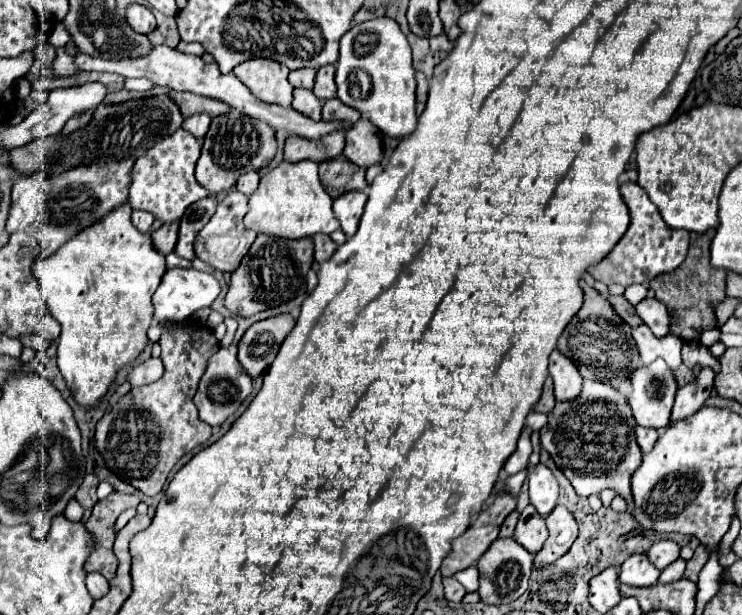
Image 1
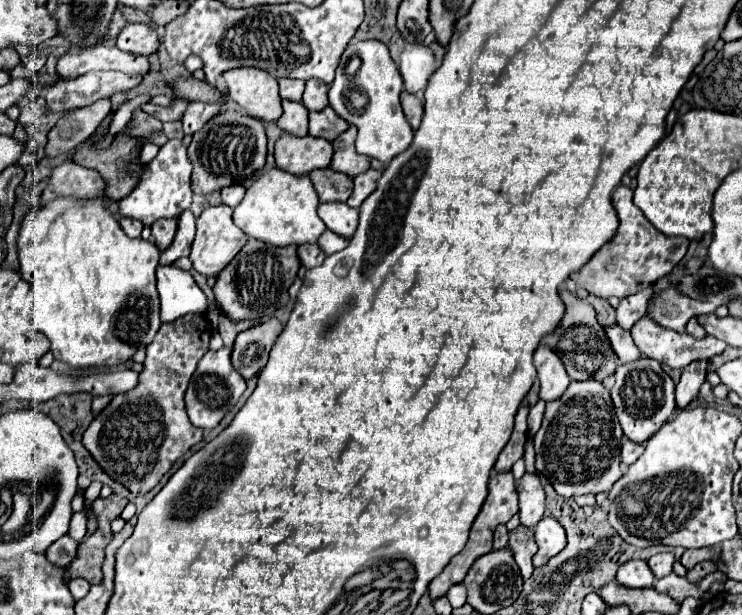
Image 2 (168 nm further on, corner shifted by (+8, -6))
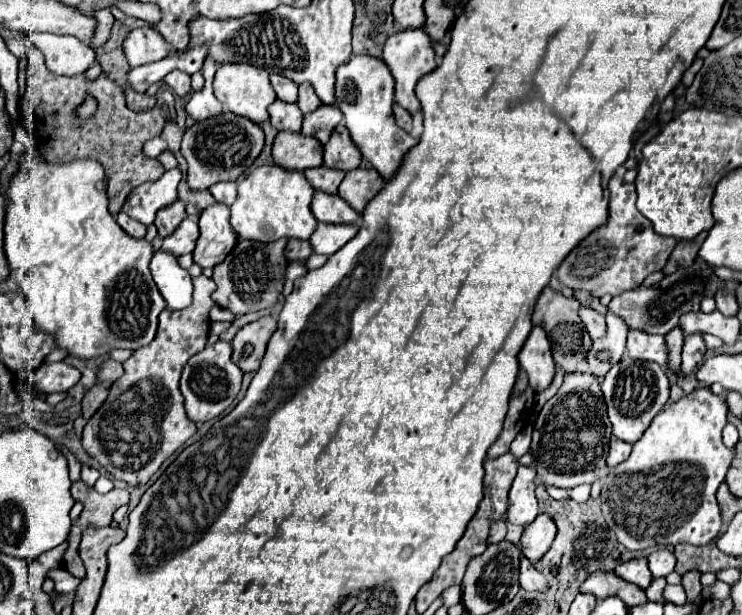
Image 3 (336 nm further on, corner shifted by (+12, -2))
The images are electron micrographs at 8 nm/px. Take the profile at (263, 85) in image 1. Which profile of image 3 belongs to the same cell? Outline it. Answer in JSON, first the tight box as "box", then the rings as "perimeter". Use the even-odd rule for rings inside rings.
{"box":[214,64,276,124],"perimeter":[[[222,64],[214,76],[214,94],[232,114],[244,116],[256,124],[268,120],[268,106],[276,100],[276,94],[268,80],[268,72],[252,64]]]}

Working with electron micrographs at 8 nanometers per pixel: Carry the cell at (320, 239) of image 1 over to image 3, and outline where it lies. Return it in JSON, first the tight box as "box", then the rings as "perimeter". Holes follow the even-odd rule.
{"box":[284,240,312,260],"perimeter":[[[288,240],[284,256],[286,260],[306,260],[312,254],[312,246],[306,240]]]}

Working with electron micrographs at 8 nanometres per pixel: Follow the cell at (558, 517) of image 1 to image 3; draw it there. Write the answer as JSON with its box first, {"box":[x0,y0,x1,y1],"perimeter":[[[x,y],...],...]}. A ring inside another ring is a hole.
{"box":[520,514,556,562],"perimeter":[[[538,514],[534,522],[524,526],[524,532],[520,536],[520,548],[522,556],[526,556],[530,562],[538,562],[544,552],[548,552],[552,540],[556,536],[556,524],[548,514]]]}

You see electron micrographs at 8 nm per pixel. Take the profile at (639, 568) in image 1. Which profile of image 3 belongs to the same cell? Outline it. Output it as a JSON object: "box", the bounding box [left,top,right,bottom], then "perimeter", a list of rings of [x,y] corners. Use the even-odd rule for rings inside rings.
{"box":[614,558,652,590],"perimeter":[[[634,558],[634,560],[622,562],[622,564],[618,564],[614,568],[614,572],[620,578],[624,578],[624,580],[636,584],[636,586],[640,586],[642,590],[646,590],[650,586],[650,582],[652,582],[652,572],[648,568],[648,560],[646,558]]]}

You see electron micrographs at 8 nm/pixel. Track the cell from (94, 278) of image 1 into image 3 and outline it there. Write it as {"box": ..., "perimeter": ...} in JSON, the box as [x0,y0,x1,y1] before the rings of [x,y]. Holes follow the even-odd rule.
{"box":[4,152,166,360],"perimeter":[[[26,152],[20,160],[20,170],[10,180],[6,196],[4,250],[10,276],[26,296],[28,314],[40,328],[52,332],[56,346],[88,360],[108,354],[114,348],[138,350],[150,344],[158,328],[158,314],[166,308],[148,268],[154,250],[150,242],[124,234],[116,218],[108,212],[104,168],[96,160],[50,164]]]}

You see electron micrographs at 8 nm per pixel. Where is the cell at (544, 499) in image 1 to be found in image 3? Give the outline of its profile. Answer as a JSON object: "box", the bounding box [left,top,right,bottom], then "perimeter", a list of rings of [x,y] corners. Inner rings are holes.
{"box":[506,466,538,526],"perimeter":[[[518,466],[518,474],[508,494],[506,522],[526,526],[538,514],[538,502],[534,496],[534,490],[536,490],[534,476],[536,476],[534,466]]]}

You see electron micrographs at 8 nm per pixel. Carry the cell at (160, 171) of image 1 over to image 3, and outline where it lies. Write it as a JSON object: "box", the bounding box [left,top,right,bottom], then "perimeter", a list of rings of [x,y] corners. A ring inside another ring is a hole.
{"box":[124,168,182,226],"perimeter":[[[174,168],[174,170],[164,172],[154,182],[144,182],[144,184],[136,186],[124,204],[124,212],[130,218],[150,226],[156,218],[156,212],[160,208],[172,204],[178,198],[176,188],[178,188],[180,180],[182,180],[182,172],[178,168]]]}

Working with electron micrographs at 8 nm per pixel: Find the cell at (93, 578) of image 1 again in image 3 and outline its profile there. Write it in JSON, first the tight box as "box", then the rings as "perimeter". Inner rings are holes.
{"box":[46,568,80,594],"perimeter":[[[54,568],[54,570],[50,570],[50,572],[46,574],[46,578],[54,580],[54,590],[56,590],[58,594],[74,592],[74,590],[78,588],[78,584],[80,584],[80,578],[72,576],[72,574],[70,574],[68,570],[64,570],[64,568]]]}

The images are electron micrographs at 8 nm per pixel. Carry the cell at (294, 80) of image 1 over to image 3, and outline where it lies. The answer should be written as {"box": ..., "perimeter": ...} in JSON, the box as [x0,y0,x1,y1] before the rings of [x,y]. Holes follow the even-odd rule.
{"box":[270,74,298,102],"perimeter":[[[272,74],[270,82],[272,82],[272,88],[274,88],[278,100],[284,100],[284,102],[294,102],[296,100],[298,86],[292,80],[288,80],[284,76],[278,76],[278,74]]]}

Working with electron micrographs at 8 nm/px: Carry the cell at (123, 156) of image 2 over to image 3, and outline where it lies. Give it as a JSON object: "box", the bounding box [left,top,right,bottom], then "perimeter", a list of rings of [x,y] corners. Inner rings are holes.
{"box":[20,48,166,214],"perimeter":[[[34,48],[28,50],[28,88],[20,102],[22,122],[26,126],[36,126],[36,140],[42,144],[42,158],[46,162],[64,162],[72,158],[92,158],[98,160],[108,176],[108,198],[110,214],[118,214],[138,184],[156,180],[164,174],[164,166],[156,158],[148,158],[142,152],[146,140],[160,136],[166,114],[160,106],[152,110],[134,112],[126,106],[122,88],[100,74],[94,80],[88,80],[84,74],[76,76],[56,76],[48,72],[44,56]],[[86,96],[92,96],[98,102],[96,112],[86,120],[78,122],[76,110]]]}

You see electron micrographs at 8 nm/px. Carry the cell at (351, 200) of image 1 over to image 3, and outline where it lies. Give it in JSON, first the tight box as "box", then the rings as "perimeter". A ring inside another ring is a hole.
{"box":[312,192,360,224],"perimeter":[[[316,192],[312,198],[312,214],[316,216],[316,220],[320,222],[330,222],[330,224],[352,224],[360,220],[360,214],[356,210],[352,210],[346,200],[342,200],[340,196],[332,194],[324,194],[324,192]]]}

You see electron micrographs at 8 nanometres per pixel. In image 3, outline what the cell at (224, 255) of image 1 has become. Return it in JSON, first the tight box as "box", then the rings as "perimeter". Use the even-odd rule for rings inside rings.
{"box":[194,204,238,268],"perimeter":[[[212,204],[200,216],[200,238],[194,250],[194,262],[202,268],[220,264],[232,246],[238,242],[230,226],[230,208],[226,204]]]}

